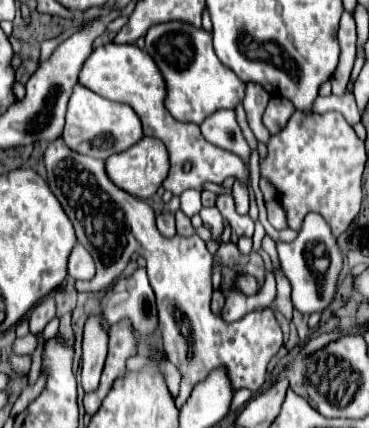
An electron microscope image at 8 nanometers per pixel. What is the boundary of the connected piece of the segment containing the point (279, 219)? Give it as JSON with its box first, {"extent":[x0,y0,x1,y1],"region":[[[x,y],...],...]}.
{"extent":[265,201,287,229],"region":[[[269,201],[269,203],[265,203],[265,207],[267,207],[269,223],[275,229],[287,229],[287,219],[285,219],[285,211],[283,211],[281,203],[279,201]]]}

